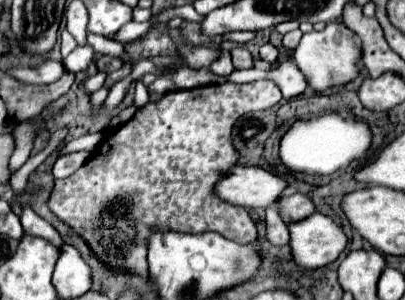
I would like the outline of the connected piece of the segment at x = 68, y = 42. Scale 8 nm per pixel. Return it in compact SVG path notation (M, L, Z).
M64 30L61 33L61 57L62 59L66 58L75 48L77 47L77 42L75 42L75 39L67 32L67 30Z

